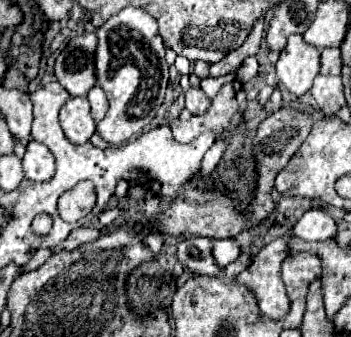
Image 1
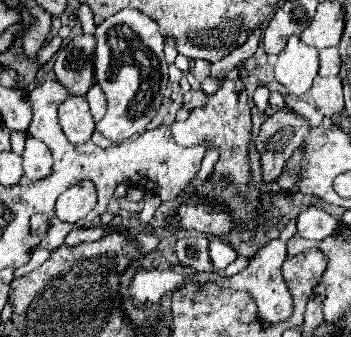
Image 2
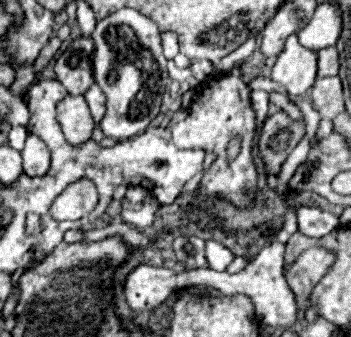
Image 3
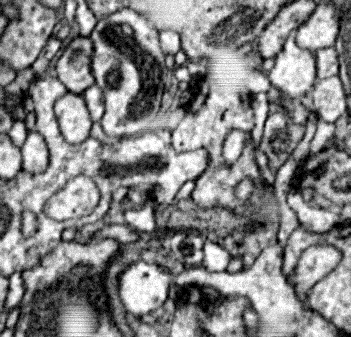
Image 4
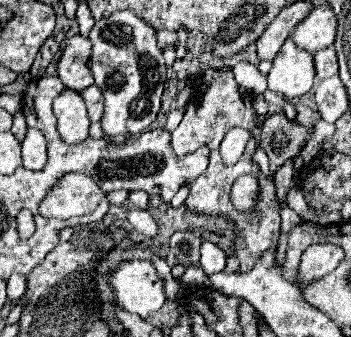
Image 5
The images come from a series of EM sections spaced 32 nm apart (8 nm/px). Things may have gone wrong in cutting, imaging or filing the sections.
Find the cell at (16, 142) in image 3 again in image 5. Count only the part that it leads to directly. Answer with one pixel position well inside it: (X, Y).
(19, 128)

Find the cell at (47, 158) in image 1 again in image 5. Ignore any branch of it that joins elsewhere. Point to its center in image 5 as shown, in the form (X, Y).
(34, 148)

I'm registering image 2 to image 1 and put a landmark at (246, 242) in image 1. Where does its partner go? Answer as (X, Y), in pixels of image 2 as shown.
(246, 242)

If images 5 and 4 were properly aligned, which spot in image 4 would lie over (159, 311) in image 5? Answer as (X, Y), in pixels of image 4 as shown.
(159, 311)

